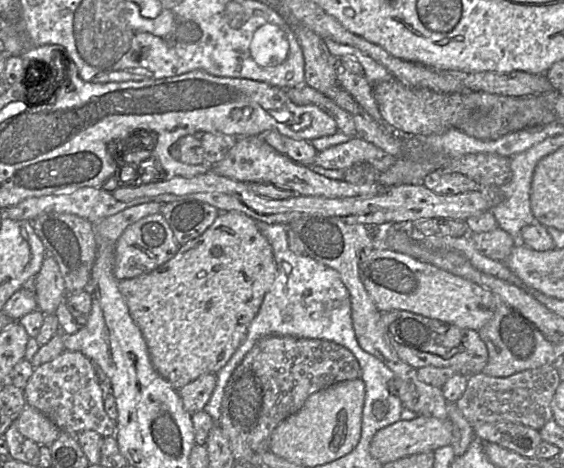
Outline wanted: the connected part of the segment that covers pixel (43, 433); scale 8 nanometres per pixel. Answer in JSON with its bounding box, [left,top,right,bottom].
[16,406,61,445]

